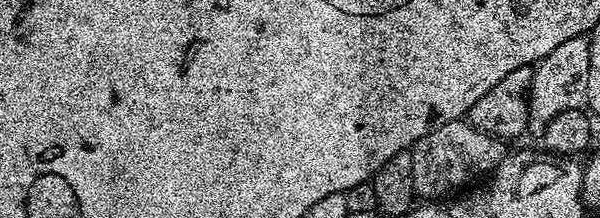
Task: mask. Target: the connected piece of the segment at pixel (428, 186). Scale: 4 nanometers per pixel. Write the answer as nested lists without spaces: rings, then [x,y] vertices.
[[[465,119],[436,124],[433,130],[420,137],[413,148],[409,149],[412,154],[412,182],[415,193],[430,202],[449,197],[473,185],[477,176],[485,177],[493,173],[507,155],[506,148],[507,145],[498,137],[481,132]]]

